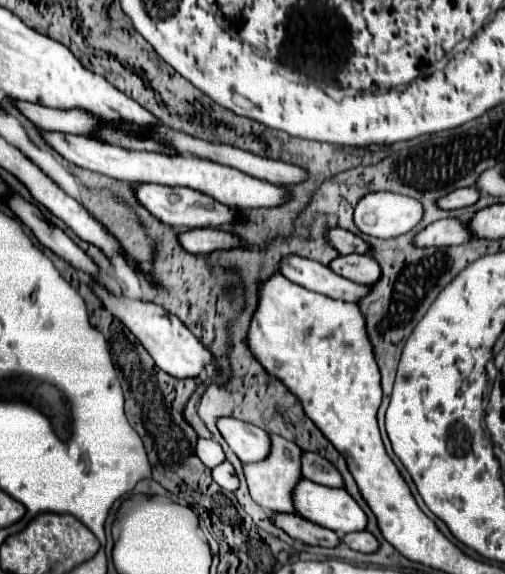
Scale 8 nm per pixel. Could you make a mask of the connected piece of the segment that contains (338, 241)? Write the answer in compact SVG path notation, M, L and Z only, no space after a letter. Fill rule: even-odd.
M336 227L330 229L328 241L332 243L332 247L336 247L340 251L340 255L350 255L350 253L366 255L366 253L370 253L370 245L362 237L352 235L350 231L344 231L344 229L336 229Z

